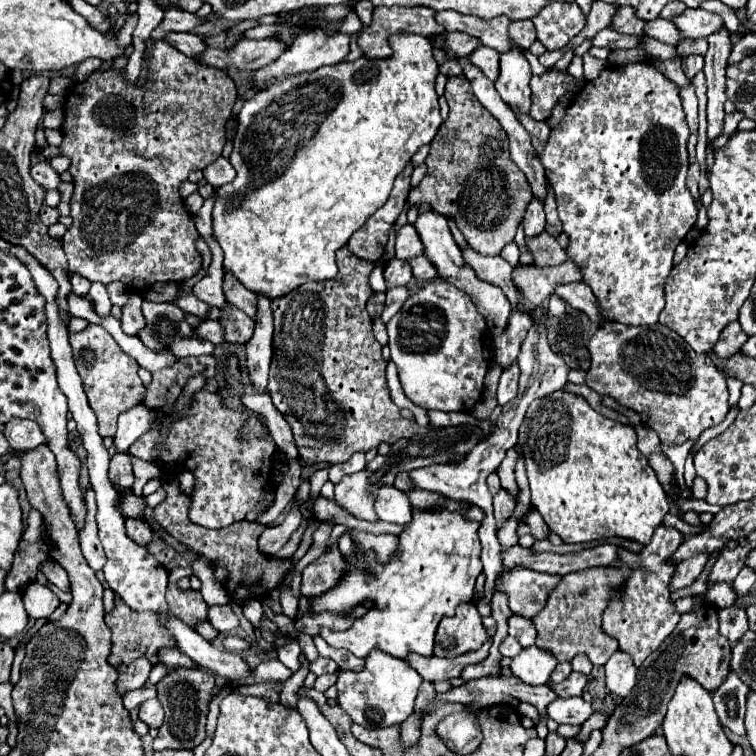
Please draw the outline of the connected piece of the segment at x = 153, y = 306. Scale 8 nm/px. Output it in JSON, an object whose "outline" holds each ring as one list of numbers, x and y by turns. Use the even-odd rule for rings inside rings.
{"outline":[[143,299,145,329,139,331,141,341,149,349,171,349,177,359,189,355,211,355,215,345,203,339,183,339,177,335,177,305,175,303,153,303]]}

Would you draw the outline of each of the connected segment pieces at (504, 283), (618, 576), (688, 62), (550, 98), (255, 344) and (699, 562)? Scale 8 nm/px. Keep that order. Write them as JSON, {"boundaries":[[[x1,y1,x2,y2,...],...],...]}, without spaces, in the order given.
{"boundaries":[[[467,247,463,251,463,257,473,267,473,271,477,273,479,279,483,279,485,283,491,283,495,287,501,287,501,291,509,299,513,311,519,311,519,299,523,299,523,295,519,295,519,289,515,287,515,283,511,279,513,267,505,259,501,259,501,257,483,257,477,251,473,251,471,247]],[[591,567,587,571,577,571,561,579,553,589,545,609,535,615,533,623,537,627,537,647,551,651,559,661,571,661,577,653,585,653,593,665,605,665,613,651,619,647,611,635,601,627,603,611,615,599,621,599,631,567]],[[690,55,683,59,682,70,691,80,704,67,704,56]],[[557,69,535,75,531,79,531,91,533,91,533,105,531,105,531,117,535,121,545,121,551,115,551,109,555,107,557,99,567,91,577,91,577,81,569,73,561,73]],[[257,295,257,299,259,299,259,323,255,327,253,337,247,341,247,369,255,389,265,391,269,363,273,355,273,319,271,319,273,311,271,299,267,299,265,295]],[[697,555,697,557,689,559,689,561,679,563,679,567,675,569,675,575,671,577,669,589,671,589,671,591,677,591,677,589,683,589,683,587,691,585,691,583,701,575,707,559,709,559,707,555]]]}

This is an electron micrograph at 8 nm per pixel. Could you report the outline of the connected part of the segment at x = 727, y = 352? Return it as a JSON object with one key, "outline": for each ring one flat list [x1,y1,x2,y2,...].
{"outline":[[733,321,733,323,729,323,729,325,721,331,721,337,719,337,719,341,715,343,713,351,715,351,717,357,729,359,731,355,735,355,735,353,745,345,747,339,749,339,749,337,743,333,741,325,739,325,737,321]]}

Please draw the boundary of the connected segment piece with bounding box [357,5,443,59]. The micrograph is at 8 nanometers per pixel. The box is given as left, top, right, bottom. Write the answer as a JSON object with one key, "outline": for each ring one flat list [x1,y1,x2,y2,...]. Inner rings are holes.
{"outline":[[375,7,373,23,357,33,357,45,363,57,383,59,391,55,387,37,391,33,417,33,433,37,443,33,443,27,435,21,435,11,427,7]]}

